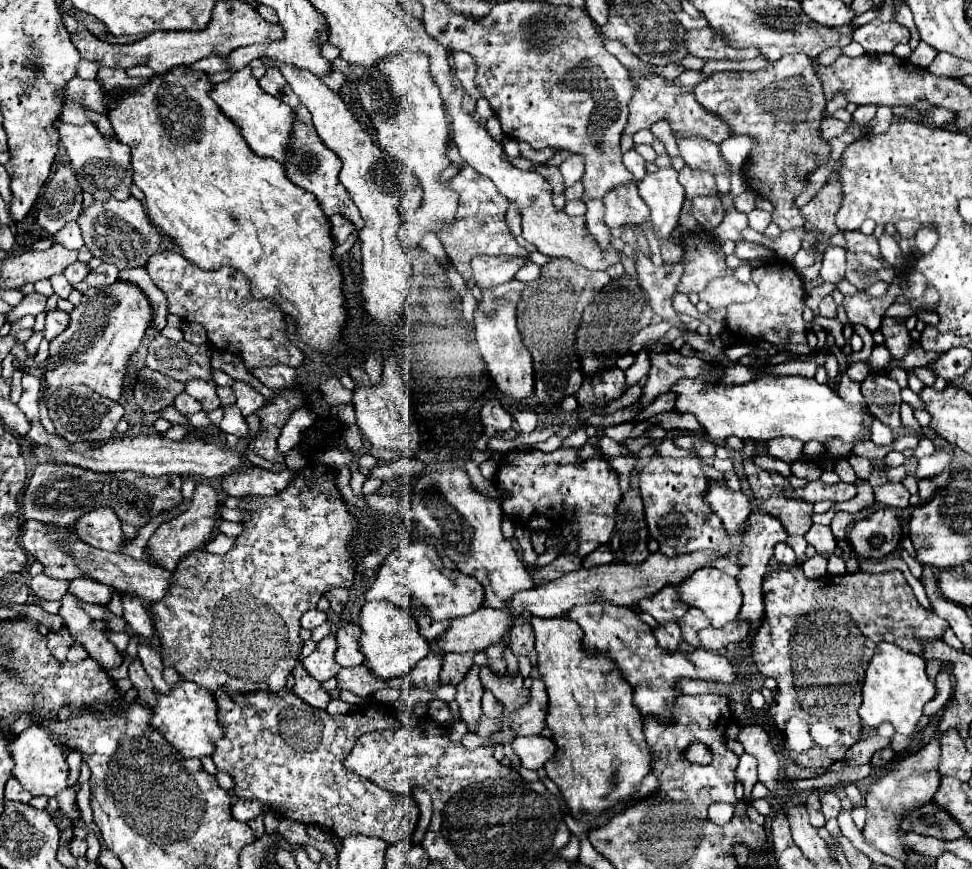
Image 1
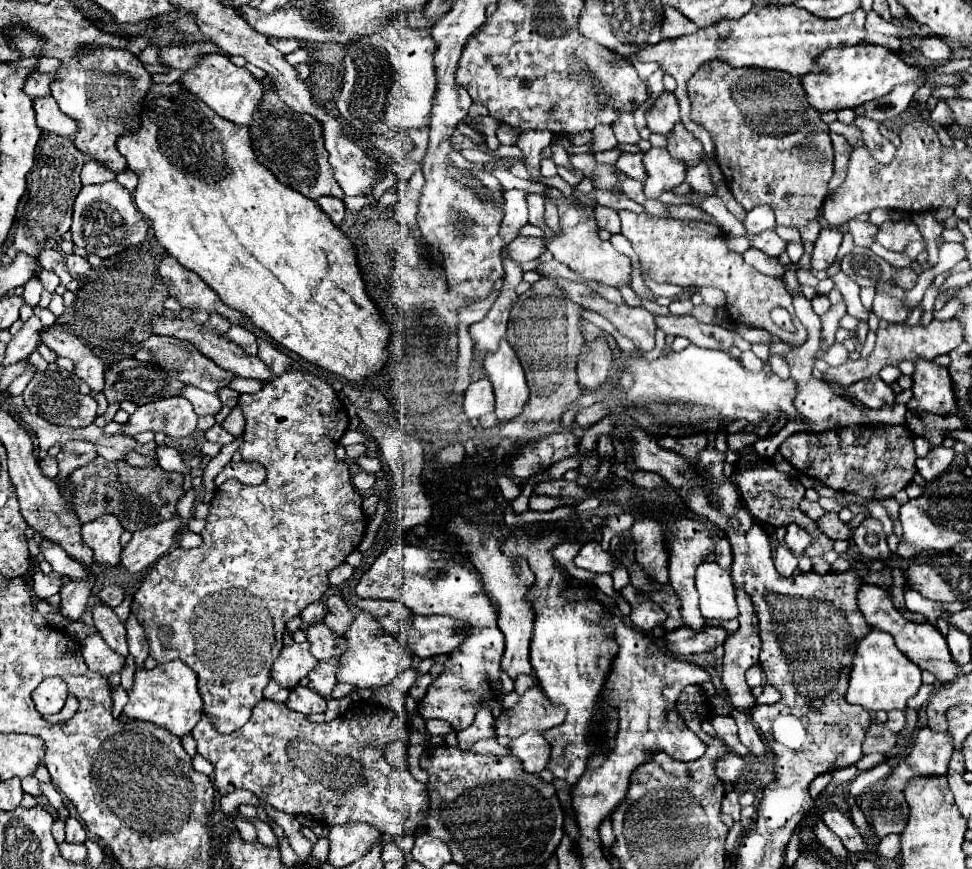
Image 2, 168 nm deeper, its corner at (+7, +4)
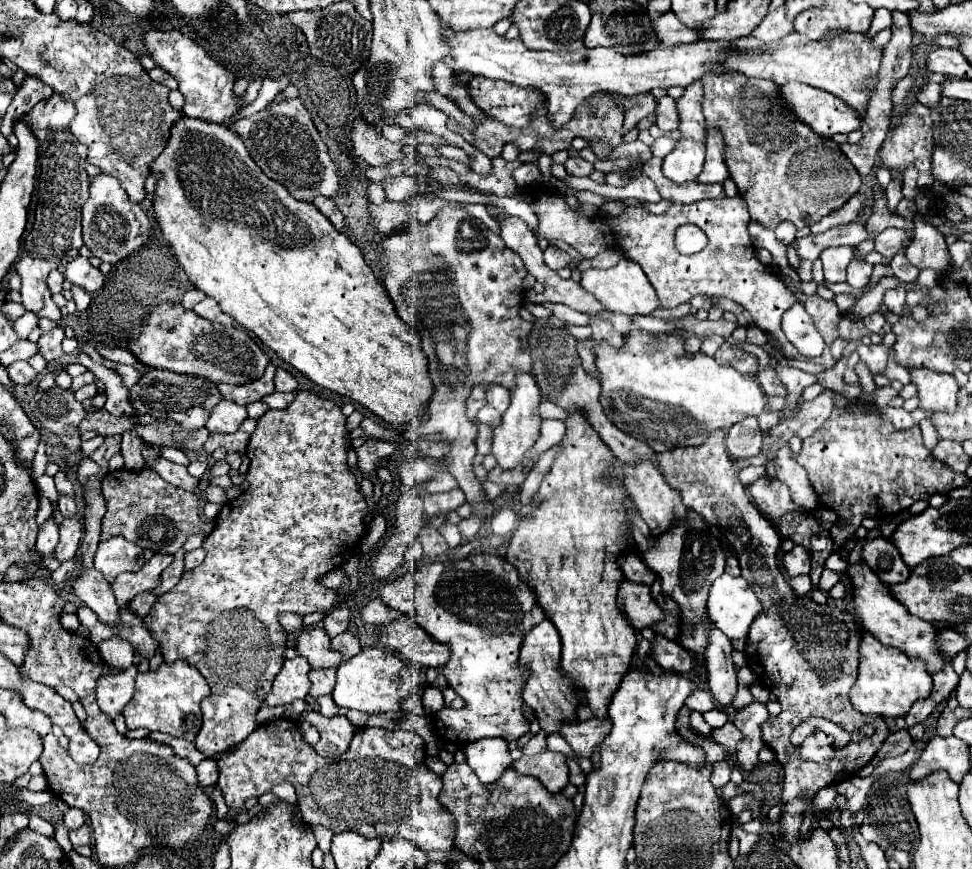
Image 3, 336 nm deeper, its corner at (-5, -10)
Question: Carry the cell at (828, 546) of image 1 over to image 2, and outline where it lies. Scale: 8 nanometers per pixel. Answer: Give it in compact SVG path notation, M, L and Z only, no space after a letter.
M789 525L787 527L787 535L785 535L785 545L793 551L793 553L803 553L809 545L811 545L811 533L807 533L807 529L799 527L799 525Z

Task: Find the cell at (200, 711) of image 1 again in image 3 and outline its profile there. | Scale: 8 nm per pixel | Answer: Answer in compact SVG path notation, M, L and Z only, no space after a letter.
M177 659L175 663L161 663L157 671L137 673L135 677L135 695L127 703L123 717L129 729L145 727L151 731L169 733L173 737L195 739L201 727L201 699L209 695L209 685L203 675L185 659Z

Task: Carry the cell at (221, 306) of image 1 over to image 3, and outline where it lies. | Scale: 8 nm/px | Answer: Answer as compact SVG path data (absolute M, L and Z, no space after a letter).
M279 367L277 375L275 375L275 389L281 393L293 393L293 391L297 391L297 381L289 371Z

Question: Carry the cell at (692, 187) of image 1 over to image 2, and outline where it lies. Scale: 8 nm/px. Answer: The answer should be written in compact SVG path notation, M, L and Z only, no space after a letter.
M681 123L675 127L675 133L671 133L667 137L669 145L667 151L671 153L671 157L679 159L685 163L685 167L695 167L699 165L699 161L703 159L703 145L699 139L693 137L693 133L689 133Z

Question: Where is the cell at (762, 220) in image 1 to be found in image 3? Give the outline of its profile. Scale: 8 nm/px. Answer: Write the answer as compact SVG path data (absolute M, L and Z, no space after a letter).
M787 221L779 223L777 229L775 229L775 235L777 235L777 239L779 239L783 245L791 245L791 243L795 241L795 233L797 233L795 225L793 225L793 223L787 223Z

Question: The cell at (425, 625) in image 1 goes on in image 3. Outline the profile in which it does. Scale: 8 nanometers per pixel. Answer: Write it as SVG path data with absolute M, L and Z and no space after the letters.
M379 597L373 599L373 601L369 601L369 603L361 609L361 619L363 619L365 623L369 623L369 625L375 625L375 627L385 625L385 623L391 623L391 621L397 619L399 615L401 615L399 611L395 611L395 609L387 607L385 603L381 603Z

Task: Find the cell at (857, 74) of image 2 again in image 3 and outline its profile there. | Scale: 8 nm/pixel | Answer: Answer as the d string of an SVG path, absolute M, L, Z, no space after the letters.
M787 83L781 85L781 95L783 103L799 117L799 121L807 123L819 135L831 137L861 127L859 115L823 89L813 89L805 83Z

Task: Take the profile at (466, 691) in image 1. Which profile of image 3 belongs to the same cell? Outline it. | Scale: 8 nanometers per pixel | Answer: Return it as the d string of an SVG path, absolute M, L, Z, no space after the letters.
M481 739L461 749L465 751L469 767L483 783L495 783L511 763L505 739Z

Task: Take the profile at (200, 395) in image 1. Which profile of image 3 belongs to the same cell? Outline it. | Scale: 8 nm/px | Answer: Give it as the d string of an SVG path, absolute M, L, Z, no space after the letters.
M223 401L213 409L205 427L211 433L235 433L239 431L245 419L247 419L247 407L231 401Z

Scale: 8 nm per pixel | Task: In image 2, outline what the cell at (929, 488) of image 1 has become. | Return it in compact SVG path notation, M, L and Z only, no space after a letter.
M933 447L927 457L923 459L917 459L917 473L925 479L925 481L931 481L935 479L937 475L941 475L943 471L949 469L953 461L953 449L947 449L947 447Z

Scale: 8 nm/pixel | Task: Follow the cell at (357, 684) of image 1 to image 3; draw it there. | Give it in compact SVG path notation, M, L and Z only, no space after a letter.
M329 667L329 669L319 669L319 671L311 671L309 675L309 681L311 681L311 691L309 695L311 697L321 697L321 695L329 695L331 689L335 687L335 673L337 673L337 667Z

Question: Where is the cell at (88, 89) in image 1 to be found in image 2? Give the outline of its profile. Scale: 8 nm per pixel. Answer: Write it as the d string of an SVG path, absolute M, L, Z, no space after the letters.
M31 73L31 77L25 83L25 93L31 97L49 97L51 95L51 83L55 81L53 73Z

